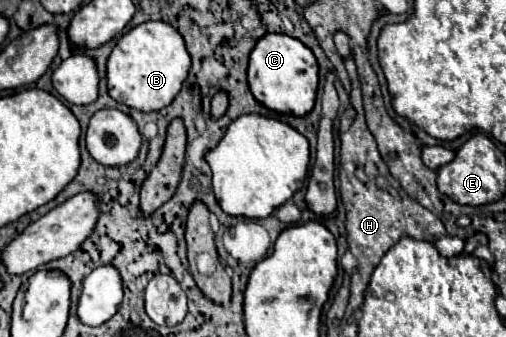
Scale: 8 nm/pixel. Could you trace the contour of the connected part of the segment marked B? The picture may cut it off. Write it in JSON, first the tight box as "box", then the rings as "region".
{"box":[107,22,191,112],"region":[[[143,22],[125,32],[107,58],[107,92],[129,108],[157,112],[173,102],[191,68],[191,56],[185,50],[183,36],[167,22]]]}

